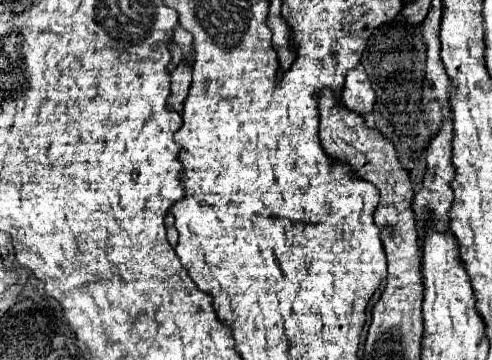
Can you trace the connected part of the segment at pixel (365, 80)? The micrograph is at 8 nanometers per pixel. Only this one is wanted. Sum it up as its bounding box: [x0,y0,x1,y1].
[341,70,375,114]

